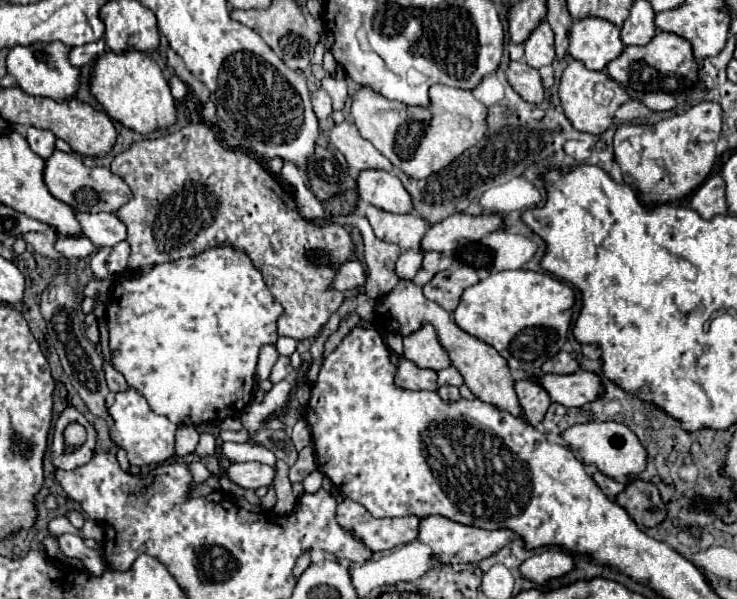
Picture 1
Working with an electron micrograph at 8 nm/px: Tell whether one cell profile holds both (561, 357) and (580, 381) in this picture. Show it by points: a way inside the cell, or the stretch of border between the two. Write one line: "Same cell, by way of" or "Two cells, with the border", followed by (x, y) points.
Two cells, with the border (541, 373), (566, 375), (574, 374), (574, 372), (577, 372), (579, 369), (581, 369)

